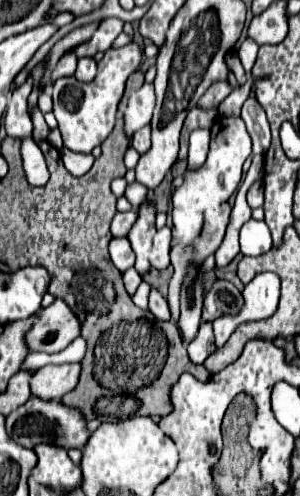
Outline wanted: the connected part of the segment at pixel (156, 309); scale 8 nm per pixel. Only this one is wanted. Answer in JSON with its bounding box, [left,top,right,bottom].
[149,289,171,321]

